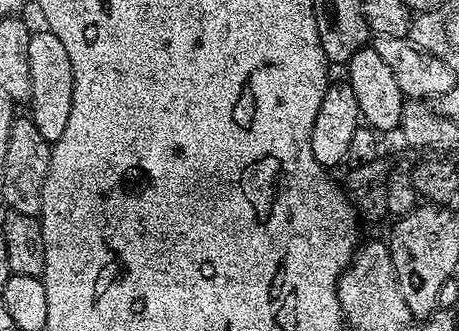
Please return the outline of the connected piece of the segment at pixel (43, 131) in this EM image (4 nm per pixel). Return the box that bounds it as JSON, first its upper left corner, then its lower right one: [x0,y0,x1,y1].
[27,28,75,143]

